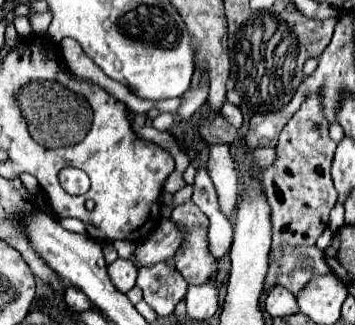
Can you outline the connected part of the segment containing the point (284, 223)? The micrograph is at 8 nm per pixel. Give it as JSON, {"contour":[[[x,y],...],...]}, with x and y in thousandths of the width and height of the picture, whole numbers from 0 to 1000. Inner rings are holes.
{"contour":[[[879,292],[806,378],[777,465],[783,489],[772,508],[738,526],[738,575],[766,637],[766,778],[744,895],[777,877],[789,754],[885,754],[924,698],[924,655],[952,612],[930,538],[946,440],[924,415],[924,372],[907,348],[901,292]]]}

